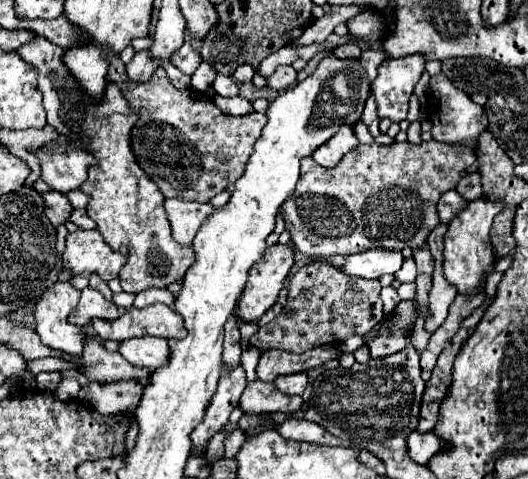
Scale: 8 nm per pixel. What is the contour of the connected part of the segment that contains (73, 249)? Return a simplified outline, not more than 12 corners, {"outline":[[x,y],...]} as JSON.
{"outline":[[99,230],[67,236],[63,266],[109,282],[125,258]]}

